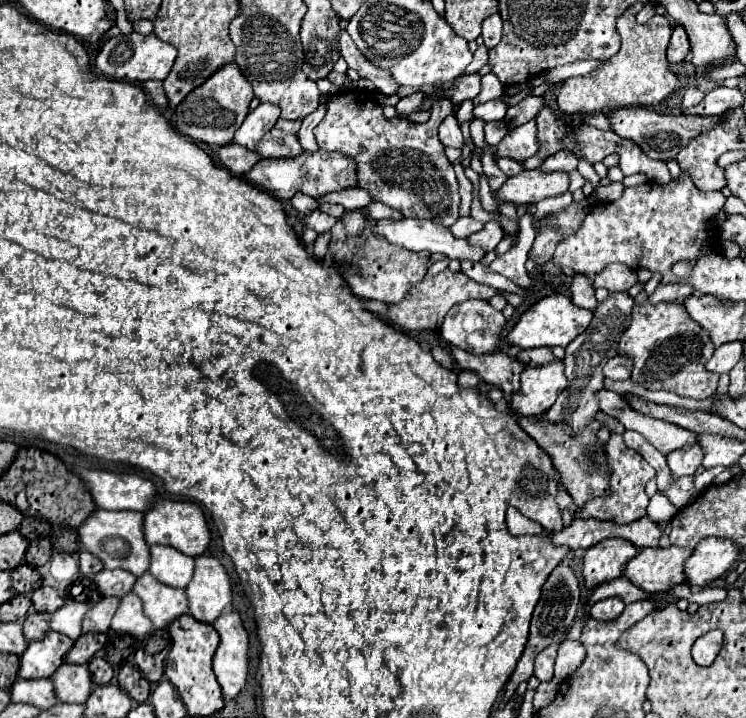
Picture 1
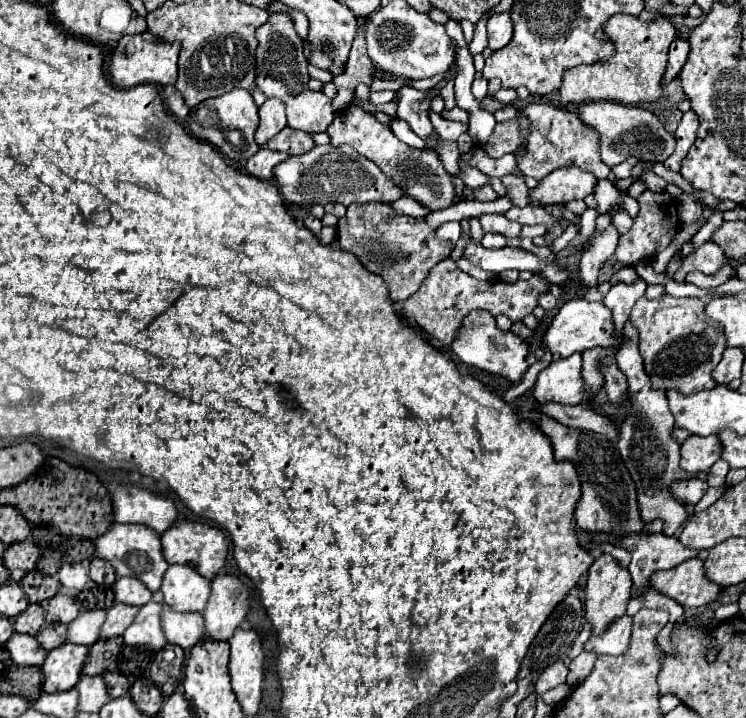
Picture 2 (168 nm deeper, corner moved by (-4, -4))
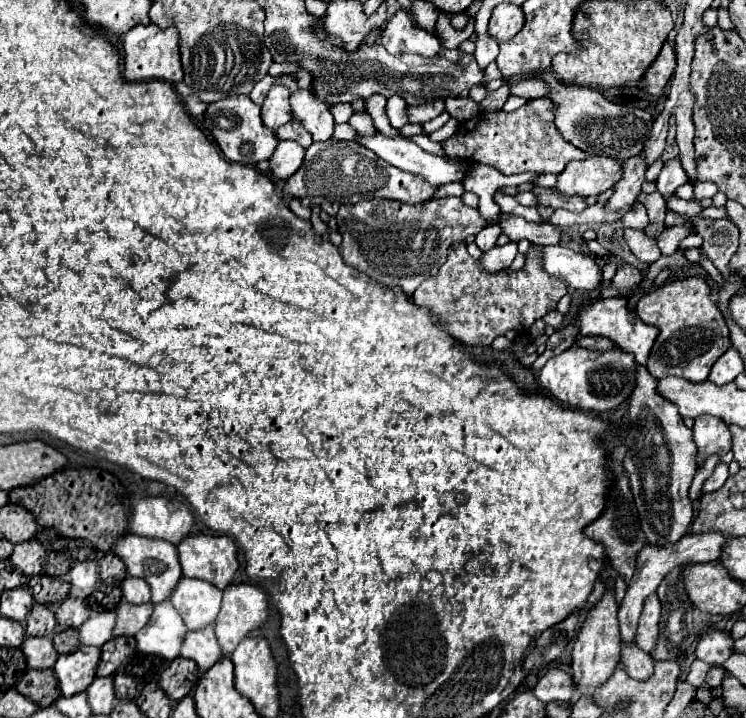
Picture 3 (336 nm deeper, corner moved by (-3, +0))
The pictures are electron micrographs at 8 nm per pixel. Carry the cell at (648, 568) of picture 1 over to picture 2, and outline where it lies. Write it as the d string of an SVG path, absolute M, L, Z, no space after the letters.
M693 557L683 561L675 569L655 571L651 575L651 587L659 593L675 599L683 607L701 607L719 597L719 587L713 585L703 573L703 559Z

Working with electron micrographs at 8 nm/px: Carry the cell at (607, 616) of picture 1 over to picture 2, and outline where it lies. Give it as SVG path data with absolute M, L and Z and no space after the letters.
M623 615L623 617L615 619L609 625L609 629L591 637L583 645L583 651L595 653L595 655L619 655L619 653L627 651L629 637L631 637L631 617Z

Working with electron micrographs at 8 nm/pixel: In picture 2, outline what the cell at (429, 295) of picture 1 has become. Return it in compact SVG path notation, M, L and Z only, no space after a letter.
M445 259L439 265L435 265L435 269L429 271L419 291L413 293L413 297L403 303L401 317L409 325L425 329L429 335L439 339L443 345L451 345L459 329L459 321L471 309L489 309L493 315L505 313L511 317L511 321L521 321L527 313L531 313L537 307L537 297L545 291L547 291L547 285L539 277L533 277L529 281L517 281L517 283L477 281L469 277L467 273L459 271L453 259Z

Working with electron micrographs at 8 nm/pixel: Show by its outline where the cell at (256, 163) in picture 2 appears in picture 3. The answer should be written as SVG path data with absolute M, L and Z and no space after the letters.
M280 141L278 149L274 151L274 157L270 157L272 175L276 179L286 181L298 169L298 165L302 165L304 151L306 149L300 147L296 141Z

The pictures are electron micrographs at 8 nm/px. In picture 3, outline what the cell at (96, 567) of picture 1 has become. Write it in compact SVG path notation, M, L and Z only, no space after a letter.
M106 553L100 561L100 579L108 585L120 585L126 575L126 565L120 561L120 557L114 553Z

